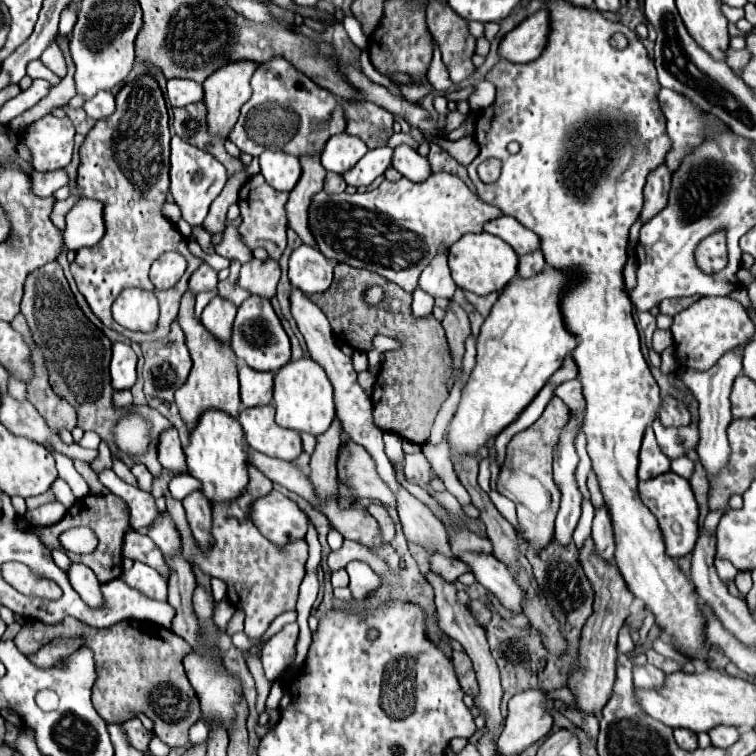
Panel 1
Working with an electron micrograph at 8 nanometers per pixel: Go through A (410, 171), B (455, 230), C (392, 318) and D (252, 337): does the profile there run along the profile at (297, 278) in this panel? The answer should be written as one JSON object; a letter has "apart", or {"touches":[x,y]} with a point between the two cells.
{"A":"apart","B":{"touches":[325,255]},"C":{"touches":[330,284]},"D":"apart"}

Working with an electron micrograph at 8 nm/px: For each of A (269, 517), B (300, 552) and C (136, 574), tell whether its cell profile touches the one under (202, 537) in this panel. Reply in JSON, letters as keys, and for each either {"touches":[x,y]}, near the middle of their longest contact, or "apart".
{"A":"apart","B":{"touches":[191,531]},"C":"apart"}

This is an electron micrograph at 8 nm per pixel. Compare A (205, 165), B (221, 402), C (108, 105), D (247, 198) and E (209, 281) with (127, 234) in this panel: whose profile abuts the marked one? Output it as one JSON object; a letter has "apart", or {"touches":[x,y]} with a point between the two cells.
{"A":{"touches":[169,181]},"B":{"touches":[180,304]},"C":{"touches":[109,115]},"D":"apart","E":{"touches":[192,274]}}

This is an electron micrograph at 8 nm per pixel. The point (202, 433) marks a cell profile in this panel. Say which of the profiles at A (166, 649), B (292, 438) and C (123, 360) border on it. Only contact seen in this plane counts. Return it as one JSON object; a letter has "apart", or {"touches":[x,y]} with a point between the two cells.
{"A":"apart","B":{"touches":[242,431]},"C":"apart"}

